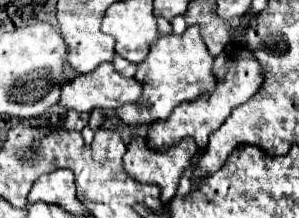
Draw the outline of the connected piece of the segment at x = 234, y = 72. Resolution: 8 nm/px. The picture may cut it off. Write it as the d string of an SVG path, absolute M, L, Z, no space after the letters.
M228 46L220 56L216 56L212 72L216 78L216 90L206 92L206 94L198 96L194 102L188 102L188 104L176 108L176 112L172 112L172 116L166 122L152 124L152 128L146 134L148 148L164 152L172 144L176 144L178 140L182 140L186 136L194 138L198 148L206 148L210 132L218 130L224 124L224 120L228 118L232 108L248 102L256 94L256 90L260 88L260 80L262 80L258 60L252 56L252 52L248 52L246 48L238 48L238 46Z

